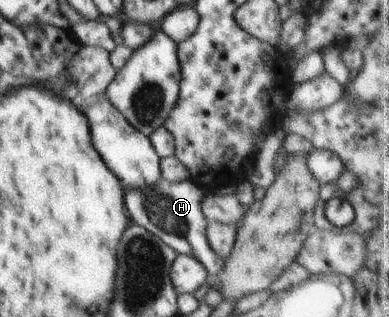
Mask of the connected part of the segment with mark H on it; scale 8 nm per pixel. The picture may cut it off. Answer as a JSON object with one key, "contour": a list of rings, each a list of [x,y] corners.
{"contour":[[[160,178],[153,186],[124,191],[124,206],[136,225],[142,226],[177,254],[194,256],[208,272],[206,282],[213,287],[214,276],[223,268],[224,259],[215,254],[206,237],[208,221],[202,211],[205,190],[193,180],[167,181]]]}

